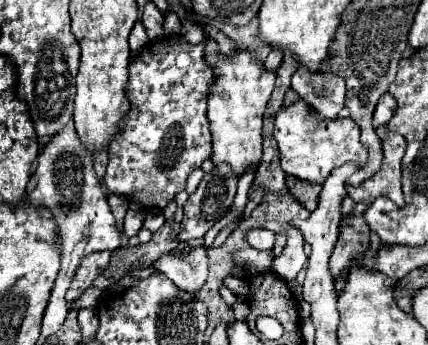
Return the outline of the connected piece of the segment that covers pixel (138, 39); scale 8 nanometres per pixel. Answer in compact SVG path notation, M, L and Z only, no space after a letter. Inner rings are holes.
M138 21L138 23L136 23L136 27L132 29L132 35L130 35L130 49L132 49L132 53L138 53L146 43L148 43L146 31L144 31L142 23Z

